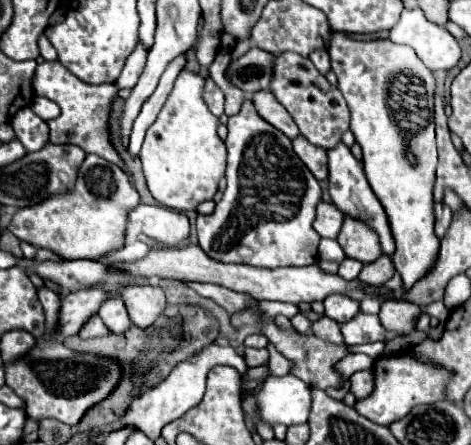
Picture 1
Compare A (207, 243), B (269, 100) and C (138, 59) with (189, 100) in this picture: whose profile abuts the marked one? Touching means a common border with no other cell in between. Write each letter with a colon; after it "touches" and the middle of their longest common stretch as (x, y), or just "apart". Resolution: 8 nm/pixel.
A: touches (226, 157)
B: apart
C: apart

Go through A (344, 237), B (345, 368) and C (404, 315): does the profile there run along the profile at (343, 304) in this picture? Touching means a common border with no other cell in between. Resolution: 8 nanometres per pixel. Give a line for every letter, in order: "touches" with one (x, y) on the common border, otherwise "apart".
A: apart
B: apart
C: apart

